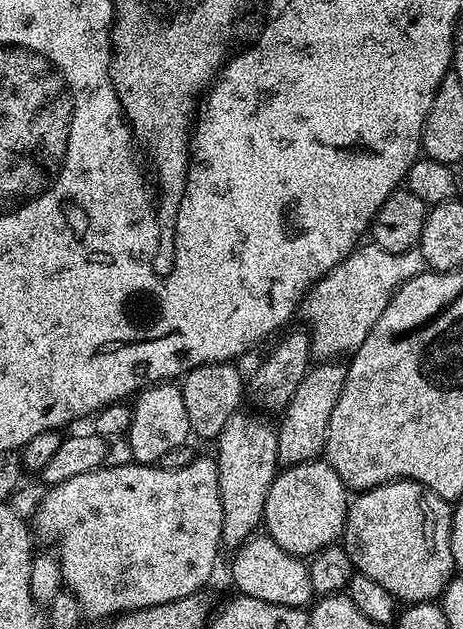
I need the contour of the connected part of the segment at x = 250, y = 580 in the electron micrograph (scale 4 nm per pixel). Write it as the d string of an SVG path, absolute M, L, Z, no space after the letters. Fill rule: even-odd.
M256 535L250 537L246 543L238 546L234 550L235 558L231 561L231 577L235 580L235 585L240 594L253 599L265 599L265 603L277 603L285 607L297 607L298 609L310 606L316 593L313 589L313 582L309 579L309 571L307 570L308 562L302 557L294 557L285 551L281 551L281 547L277 547L277 543L273 543L273 539L266 535Z

